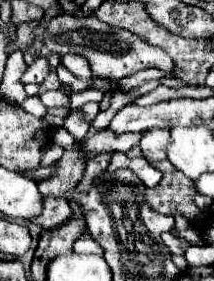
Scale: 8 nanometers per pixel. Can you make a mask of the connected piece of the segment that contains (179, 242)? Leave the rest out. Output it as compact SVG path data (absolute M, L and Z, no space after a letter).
M165 233L165 235L163 235L163 243L169 247L169 251L171 251L173 255L183 255L183 253L185 253L185 247L189 245L185 239L179 239L179 237L171 235L171 233Z

